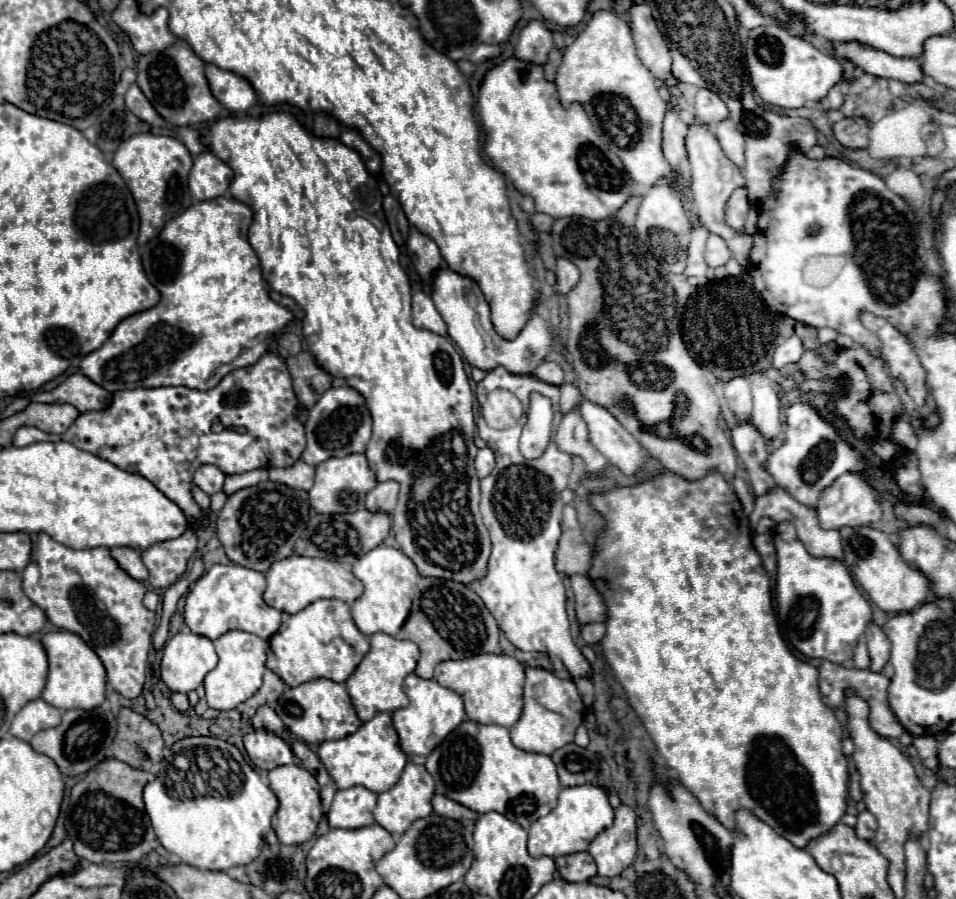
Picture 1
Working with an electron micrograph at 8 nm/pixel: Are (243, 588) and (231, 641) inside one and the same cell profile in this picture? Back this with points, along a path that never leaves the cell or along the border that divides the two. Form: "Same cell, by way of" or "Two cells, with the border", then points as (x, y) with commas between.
Two cells, with the border (213, 641), (216, 641), (220, 636), (232, 630), (250, 632), (250, 634), (256, 634), (256, 636), (269, 641)

